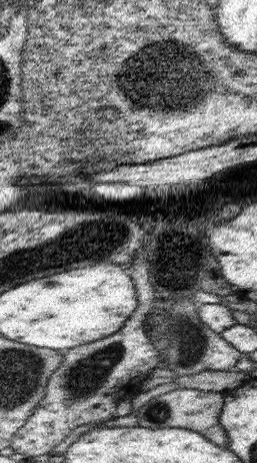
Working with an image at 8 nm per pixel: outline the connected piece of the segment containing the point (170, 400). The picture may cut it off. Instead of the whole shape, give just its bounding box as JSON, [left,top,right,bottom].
[140,388,230,447]

